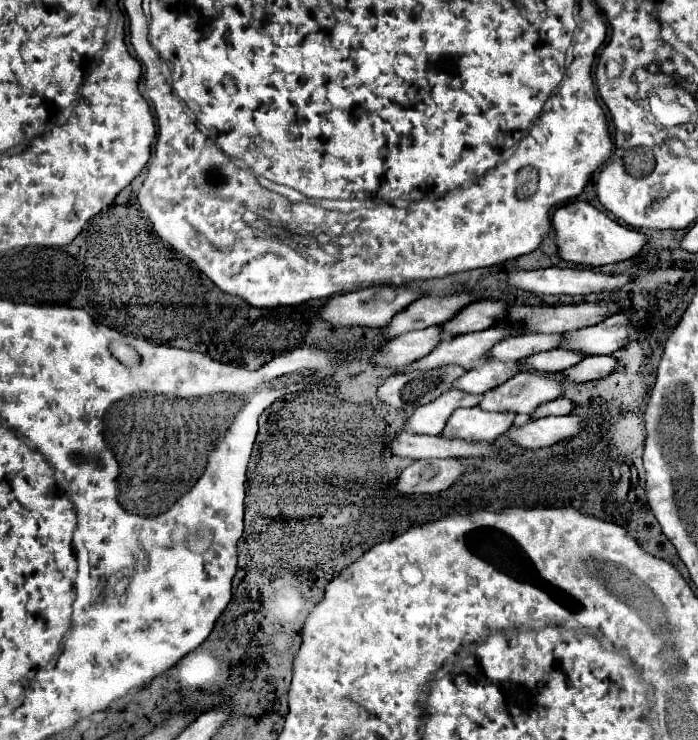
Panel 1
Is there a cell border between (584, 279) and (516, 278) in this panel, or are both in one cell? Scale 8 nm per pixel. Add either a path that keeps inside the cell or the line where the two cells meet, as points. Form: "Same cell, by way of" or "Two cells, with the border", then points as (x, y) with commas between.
Same cell, by way of (573, 286)

